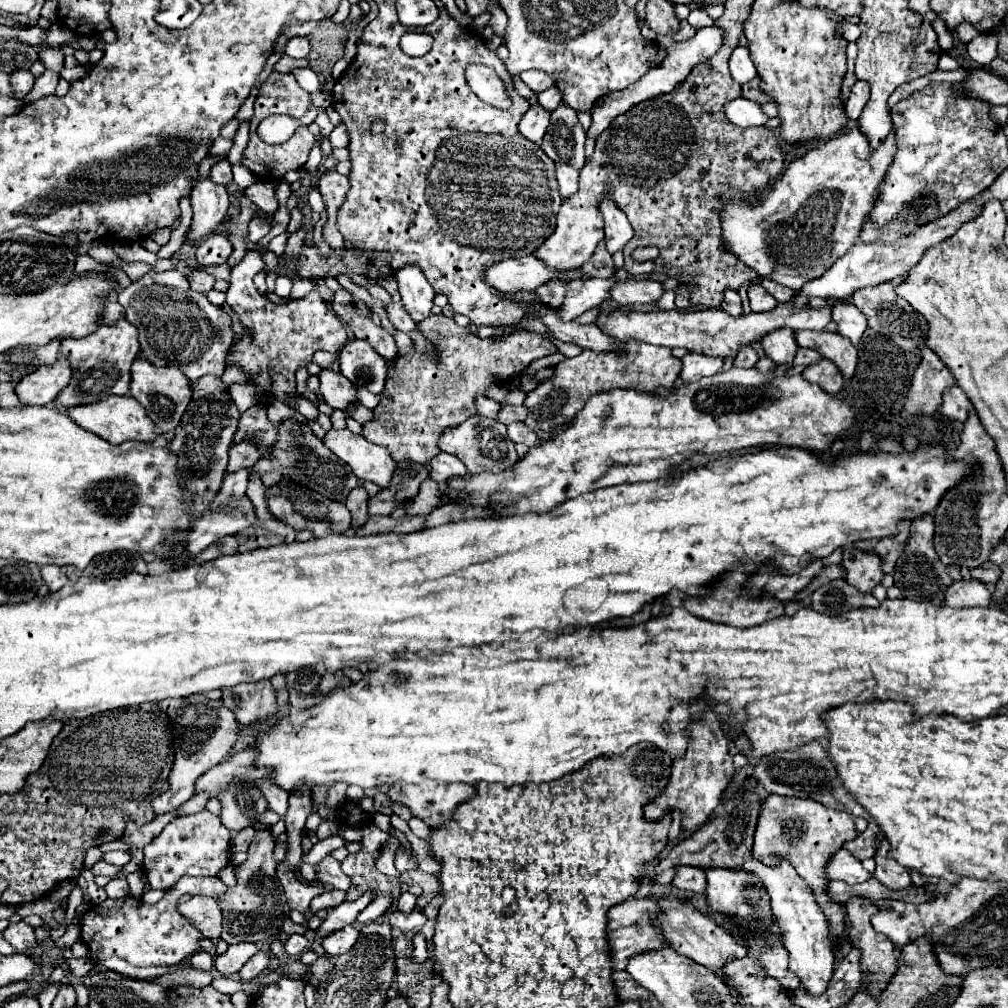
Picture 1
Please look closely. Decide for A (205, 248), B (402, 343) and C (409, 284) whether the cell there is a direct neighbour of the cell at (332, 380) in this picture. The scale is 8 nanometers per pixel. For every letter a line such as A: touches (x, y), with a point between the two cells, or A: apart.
A: apart
B: apart
C: apart

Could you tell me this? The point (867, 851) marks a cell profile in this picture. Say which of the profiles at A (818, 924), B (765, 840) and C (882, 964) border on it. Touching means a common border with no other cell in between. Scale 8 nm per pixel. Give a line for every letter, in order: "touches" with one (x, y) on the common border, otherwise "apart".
A: apart
B: touches (850, 839)
C: apart

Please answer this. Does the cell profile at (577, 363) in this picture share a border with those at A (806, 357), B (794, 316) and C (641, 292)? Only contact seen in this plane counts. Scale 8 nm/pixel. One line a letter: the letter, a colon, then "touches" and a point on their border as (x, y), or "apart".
A: apart
B: touches (645, 342)
C: apart

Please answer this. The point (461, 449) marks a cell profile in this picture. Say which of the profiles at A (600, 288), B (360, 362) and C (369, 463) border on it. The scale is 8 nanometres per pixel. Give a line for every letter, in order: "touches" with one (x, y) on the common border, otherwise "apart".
A: apart
B: apart
C: apart

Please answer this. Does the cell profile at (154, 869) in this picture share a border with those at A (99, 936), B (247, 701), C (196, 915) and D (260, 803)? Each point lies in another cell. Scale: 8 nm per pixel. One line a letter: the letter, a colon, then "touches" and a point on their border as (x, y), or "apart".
A: touches (191, 875)
B: apart
C: apart
D: touches (222, 824)

